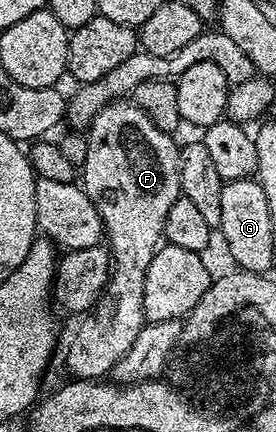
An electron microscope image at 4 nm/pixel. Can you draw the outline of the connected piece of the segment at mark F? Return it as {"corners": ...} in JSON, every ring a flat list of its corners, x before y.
{"corners":[[115,101,110,103,104,109,100,109,100,113,96,115,88,128,86,140,88,141,88,153,84,157,84,161,80,165,80,186,85,191,88,198,96,205,96,209,102,218,102,226,104,228,105,238,108,240,108,250,112,256,112,267,110,280,106,283,106,289,102,292,101,299,94,304,92,310,85,316,86,319,78,327,78,332,70,339,70,344,66,347,66,367,69,373,75,379,102,379,109,376,114,370,116,361,120,361,120,357,124,357,124,353,128,353,128,349,132,349,132,341,136,341,136,337,140,334,140,329,145,327,146,314,142,306,144,305,144,277,148,265,152,261,152,257,158,252,160,244,163,242,164,221,168,217,168,209,172,209,172,205,182,195,182,186,180,185,180,157,178,156,179,144,174,144,175,136,168,131,161,131,155,123,148,117,148,113,144,113,144,109,137,107,132,101]]}

